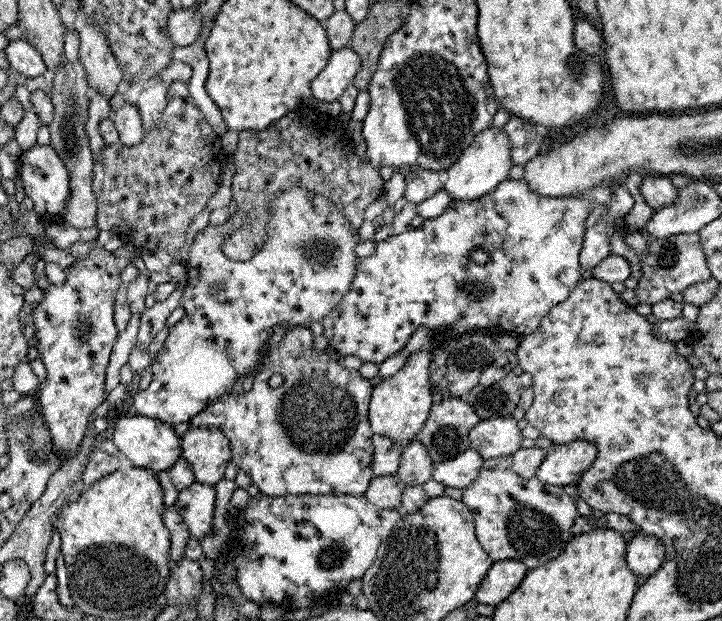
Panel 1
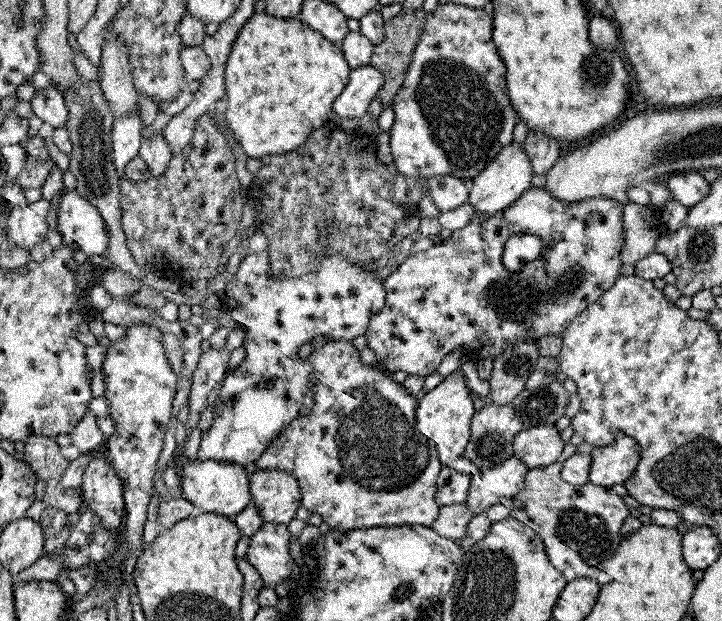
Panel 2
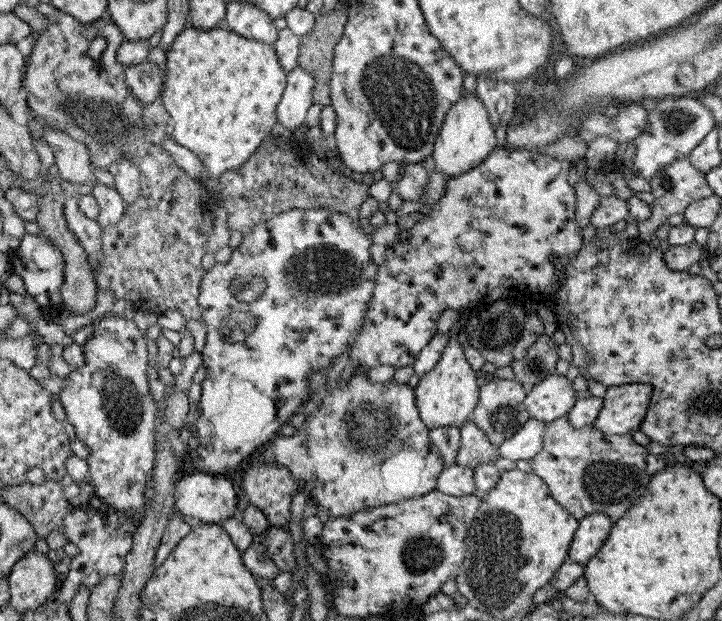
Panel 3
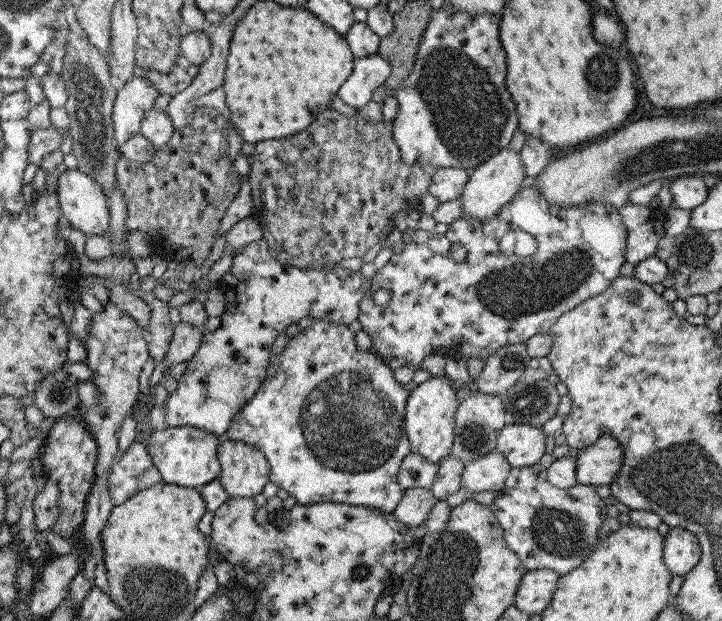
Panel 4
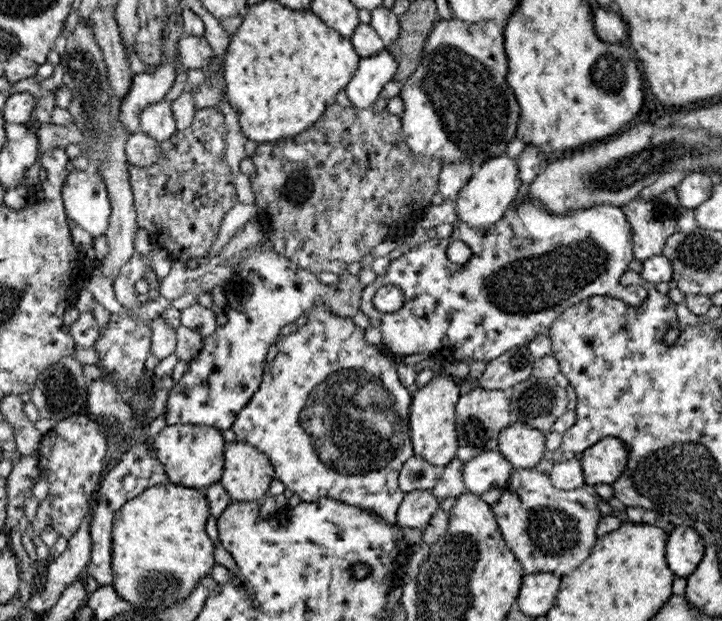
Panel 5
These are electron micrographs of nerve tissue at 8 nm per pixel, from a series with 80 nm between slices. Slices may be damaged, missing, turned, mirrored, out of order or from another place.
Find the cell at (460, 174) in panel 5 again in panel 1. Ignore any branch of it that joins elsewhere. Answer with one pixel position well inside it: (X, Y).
(424, 183)

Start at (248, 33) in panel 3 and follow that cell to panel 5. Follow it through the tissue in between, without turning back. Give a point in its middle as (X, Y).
(338, 12)

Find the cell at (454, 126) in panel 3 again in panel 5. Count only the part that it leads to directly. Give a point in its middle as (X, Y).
(483, 203)

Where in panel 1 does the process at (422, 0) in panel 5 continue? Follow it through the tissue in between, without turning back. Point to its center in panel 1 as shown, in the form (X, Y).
(386, 18)

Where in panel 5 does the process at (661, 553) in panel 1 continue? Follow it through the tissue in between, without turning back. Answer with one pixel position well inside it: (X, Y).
(686, 551)

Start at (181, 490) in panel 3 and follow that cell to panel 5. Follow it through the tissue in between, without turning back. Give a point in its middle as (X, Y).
(193, 456)

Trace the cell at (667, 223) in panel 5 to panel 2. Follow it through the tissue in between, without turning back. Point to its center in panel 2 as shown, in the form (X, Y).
(643, 227)

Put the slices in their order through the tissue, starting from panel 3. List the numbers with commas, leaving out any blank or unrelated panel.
3, 1, 2, 4, 5

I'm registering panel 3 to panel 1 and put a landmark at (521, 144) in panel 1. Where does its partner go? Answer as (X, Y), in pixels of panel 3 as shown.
(497, 111)

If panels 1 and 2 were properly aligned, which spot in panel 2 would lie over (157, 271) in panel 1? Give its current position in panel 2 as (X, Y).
(208, 316)

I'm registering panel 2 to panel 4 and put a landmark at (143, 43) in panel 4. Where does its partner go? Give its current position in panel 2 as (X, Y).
(142, 63)

